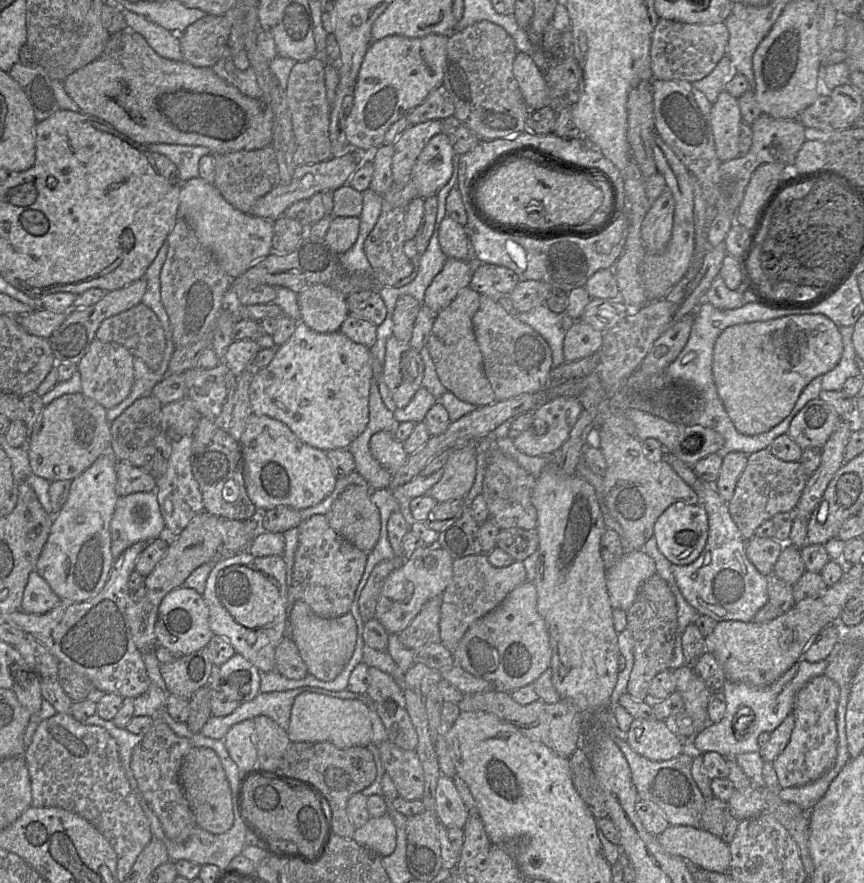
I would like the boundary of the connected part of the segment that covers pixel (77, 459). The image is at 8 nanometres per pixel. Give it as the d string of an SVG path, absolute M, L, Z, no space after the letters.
M82 393L65 394L45 405L26 443L31 473L50 482L72 481L90 467L102 454L111 450L111 423L106 418L107 410L95 400Z

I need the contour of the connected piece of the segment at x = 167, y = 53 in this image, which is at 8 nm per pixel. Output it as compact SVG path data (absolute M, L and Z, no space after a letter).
M127 9L121 11L127 29L141 34L158 55L174 61L183 60L180 39L173 36L169 30Z

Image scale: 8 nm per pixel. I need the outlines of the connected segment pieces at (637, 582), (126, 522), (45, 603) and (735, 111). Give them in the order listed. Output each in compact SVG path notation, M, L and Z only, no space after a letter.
M642 549L626 552L615 566L606 570L611 606L627 611L642 584L655 573L655 561Z
M155 491L118 497L110 521L111 552L114 559L133 544L166 537L165 533L166 524Z
M36 570L29 574L21 609L30 614L44 614L61 602L47 581Z
M723 90L711 106L710 120L719 160L725 162L739 157L739 132L743 121L738 99Z

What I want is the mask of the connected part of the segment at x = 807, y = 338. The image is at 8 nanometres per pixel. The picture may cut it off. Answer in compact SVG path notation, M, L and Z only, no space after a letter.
M822 314L743 323L726 328L718 337L713 352L713 378L737 431L754 436L781 423L804 388L816 377L831 371L842 353L839 327Z

